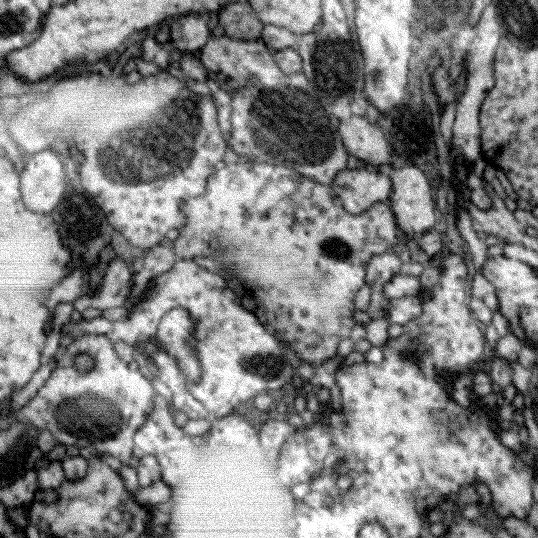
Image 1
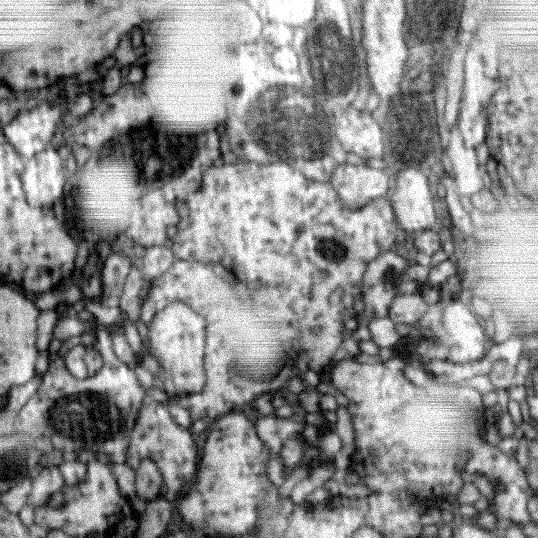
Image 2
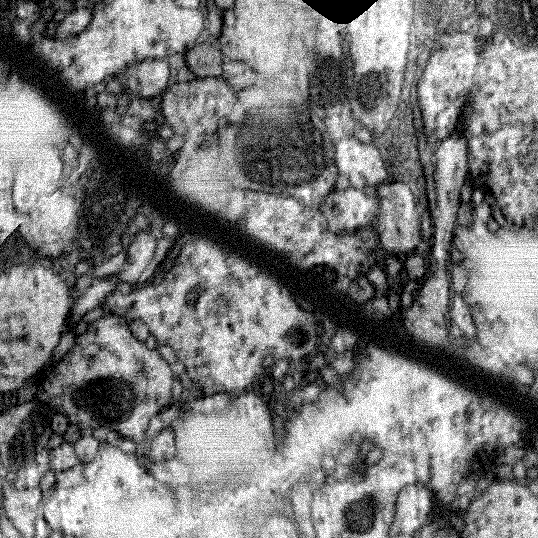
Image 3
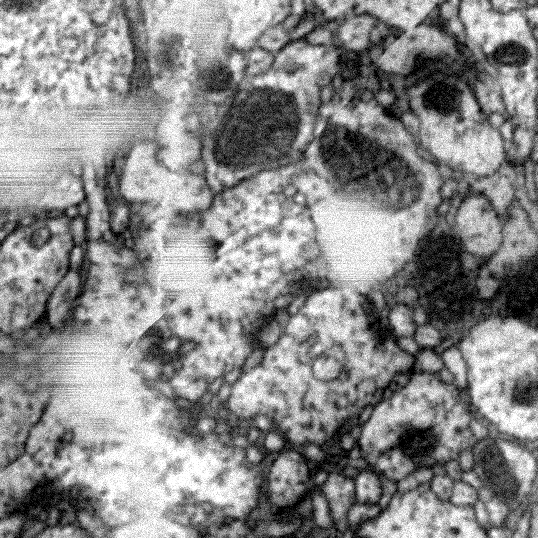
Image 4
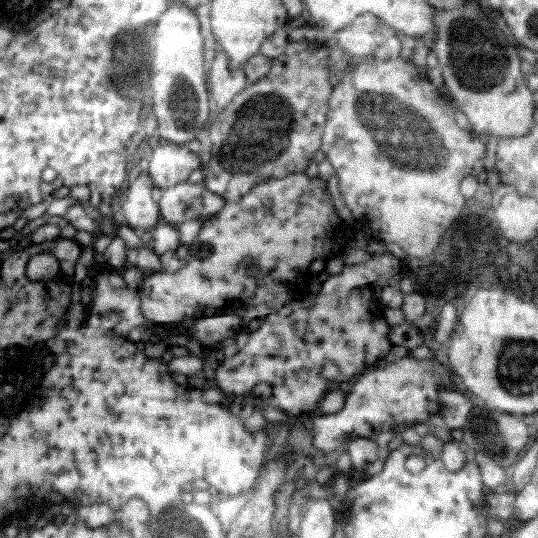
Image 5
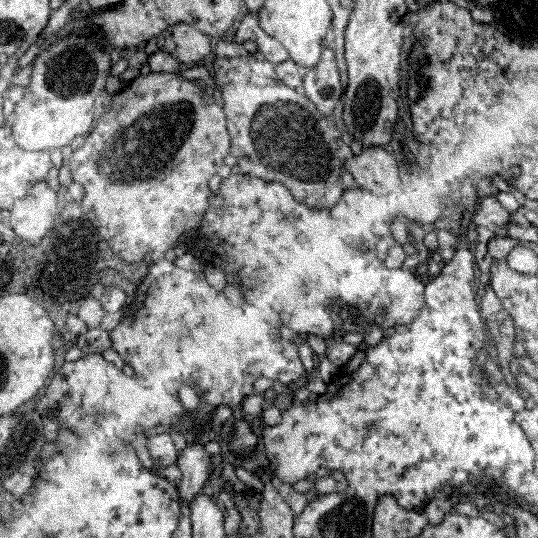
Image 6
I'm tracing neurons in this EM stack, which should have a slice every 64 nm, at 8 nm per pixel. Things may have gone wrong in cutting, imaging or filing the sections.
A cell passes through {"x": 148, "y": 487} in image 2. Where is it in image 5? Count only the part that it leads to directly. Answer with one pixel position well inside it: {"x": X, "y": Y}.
{"x": 363, "y": 452}

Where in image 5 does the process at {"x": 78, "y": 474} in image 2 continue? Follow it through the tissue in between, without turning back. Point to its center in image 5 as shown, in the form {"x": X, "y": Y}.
{"x": 434, "y": 447}

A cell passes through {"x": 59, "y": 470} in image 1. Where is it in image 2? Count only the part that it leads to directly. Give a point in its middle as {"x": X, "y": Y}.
{"x": 50, "y": 481}

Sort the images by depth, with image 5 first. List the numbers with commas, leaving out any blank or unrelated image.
5, 6, 4, 3, 1, 2

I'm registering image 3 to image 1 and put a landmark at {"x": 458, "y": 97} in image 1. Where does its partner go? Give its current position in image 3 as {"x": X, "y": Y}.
{"x": 452, "y": 104}

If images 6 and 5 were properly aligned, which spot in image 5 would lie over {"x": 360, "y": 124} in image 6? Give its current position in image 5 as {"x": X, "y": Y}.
{"x": 189, "y": 114}

